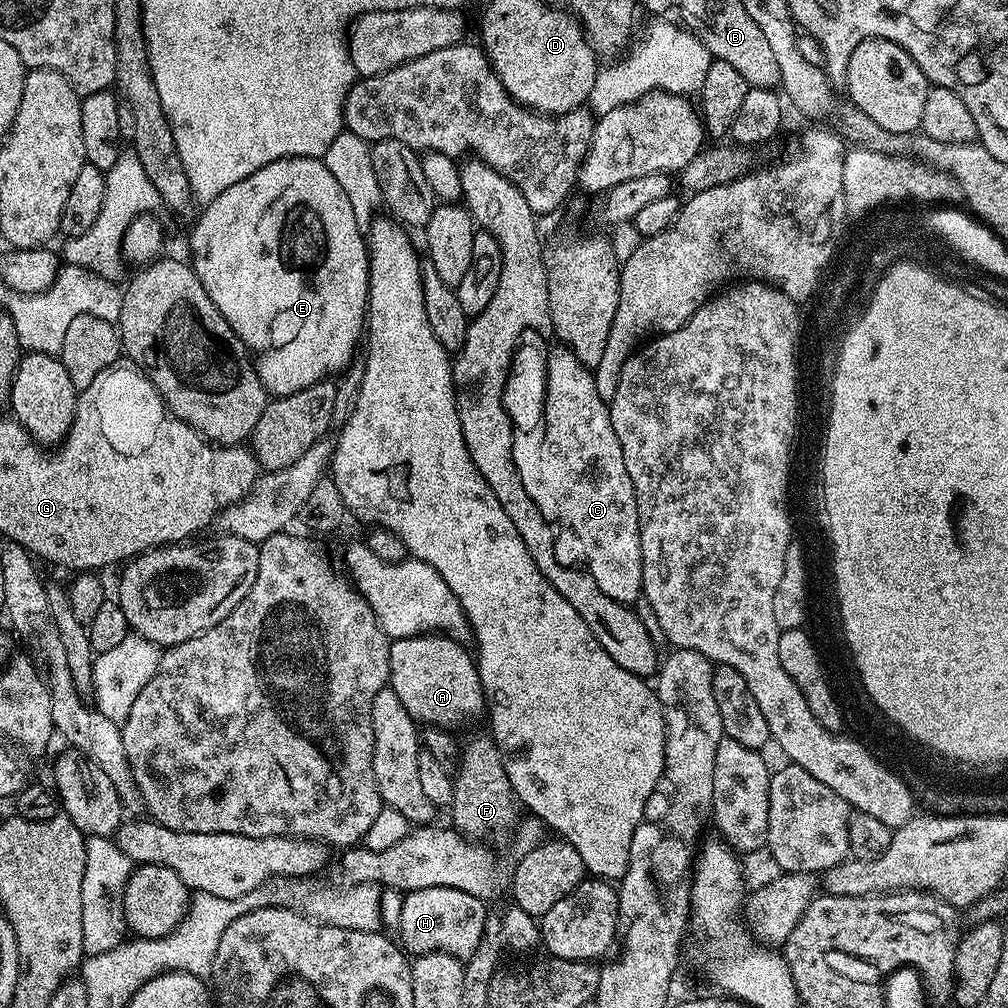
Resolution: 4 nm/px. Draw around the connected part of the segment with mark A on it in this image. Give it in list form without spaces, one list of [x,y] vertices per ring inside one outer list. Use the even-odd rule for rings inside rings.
[[[443,634],[407,636],[389,643],[390,686],[413,720],[421,725],[457,730],[485,715],[484,691],[476,661],[464,647],[461,641]]]

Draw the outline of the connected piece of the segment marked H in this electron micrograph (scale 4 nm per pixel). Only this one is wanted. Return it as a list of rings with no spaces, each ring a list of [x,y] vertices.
[[[434,886],[409,892],[402,899],[399,943],[403,951],[413,957],[425,956],[428,952],[445,952],[459,960],[468,960],[484,933],[484,908],[485,901],[474,898],[474,894],[466,894],[466,890]]]

